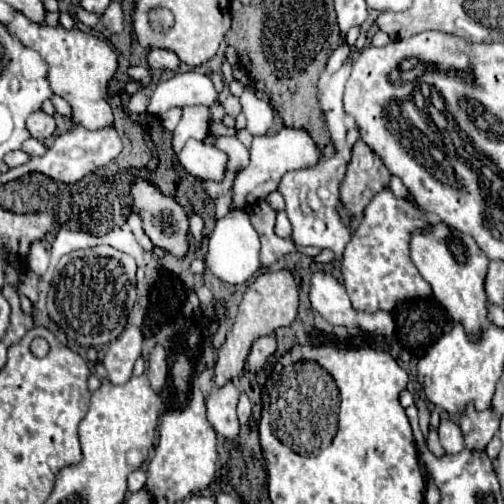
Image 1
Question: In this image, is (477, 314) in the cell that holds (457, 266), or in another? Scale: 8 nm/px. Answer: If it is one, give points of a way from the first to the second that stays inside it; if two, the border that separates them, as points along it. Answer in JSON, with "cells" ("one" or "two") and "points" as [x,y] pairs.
{"cells":"one","points":[[459,282],[469,291]]}

